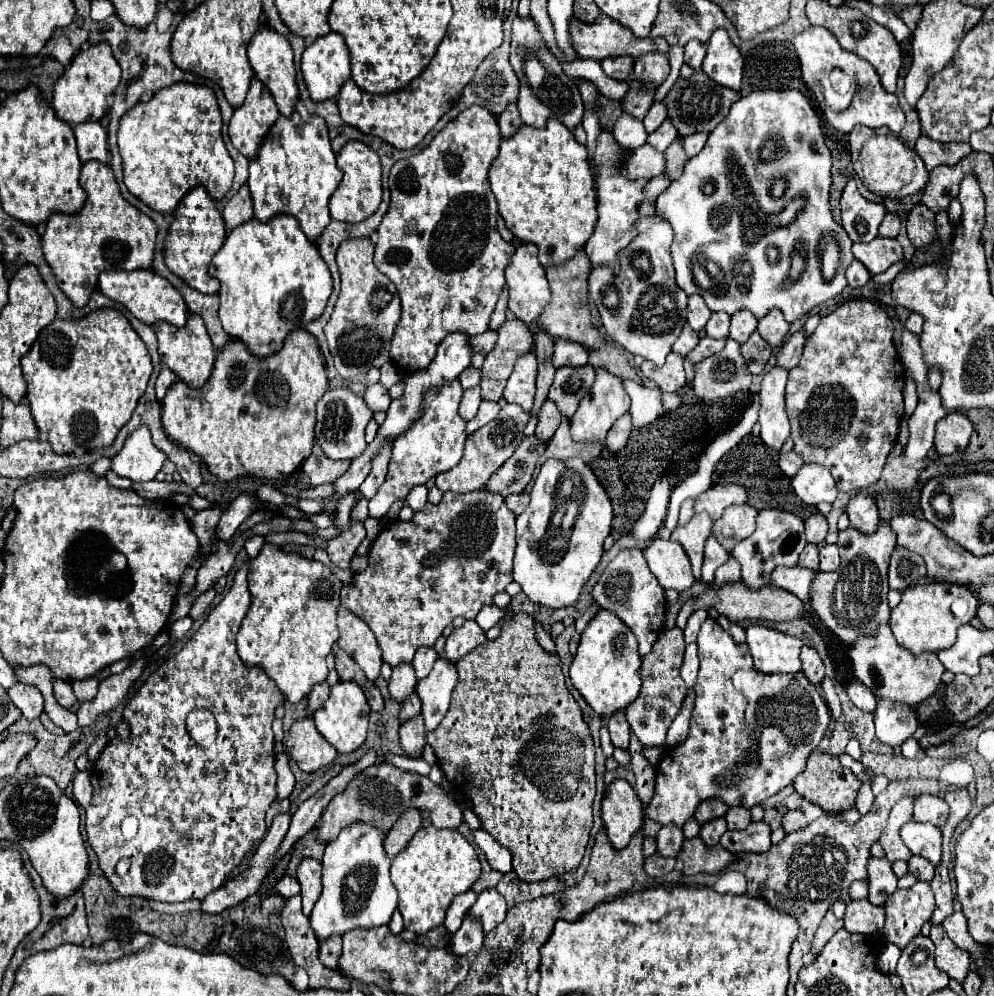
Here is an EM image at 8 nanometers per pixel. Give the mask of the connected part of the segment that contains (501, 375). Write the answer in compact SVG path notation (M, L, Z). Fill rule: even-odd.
M504 321L498 331L498 341L494 349L488 353L482 365L482 399L498 401L502 397L502 389L514 369L516 359L534 349L532 331L522 321Z

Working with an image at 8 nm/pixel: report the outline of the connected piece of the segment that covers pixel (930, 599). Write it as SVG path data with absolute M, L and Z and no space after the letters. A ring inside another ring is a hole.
M926 583L906 589L902 593L902 601L896 609L892 609L890 617L890 629L898 641L900 647L914 655L922 653L938 653L942 649L948 649L956 641L956 631L964 623L970 623L976 615L978 601L972 593L968 593L962 587L946 585L946 583Z

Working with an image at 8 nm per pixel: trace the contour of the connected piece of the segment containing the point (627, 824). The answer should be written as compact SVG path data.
M616 779L602 801L602 819L614 849L624 849L634 833L642 829L644 805L634 791L625 779Z

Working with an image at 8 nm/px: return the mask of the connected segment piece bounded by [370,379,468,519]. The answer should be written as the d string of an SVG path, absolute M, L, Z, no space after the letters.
M460 379L446 381L442 389L430 389L426 391L426 397L422 399L424 409L420 417L408 427L406 433L398 435L394 439L392 447L392 459L388 465L388 475L384 485L378 489L378 493L370 499L370 517L380 519L388 513L388 509L396 503L402 501L412 487L424 485L428 479L436 477L442 471L452 469L454 465L460 463L462 451L464 451L464 441L466 441L466 423L458 415L458 405L462 399L462 385Z

